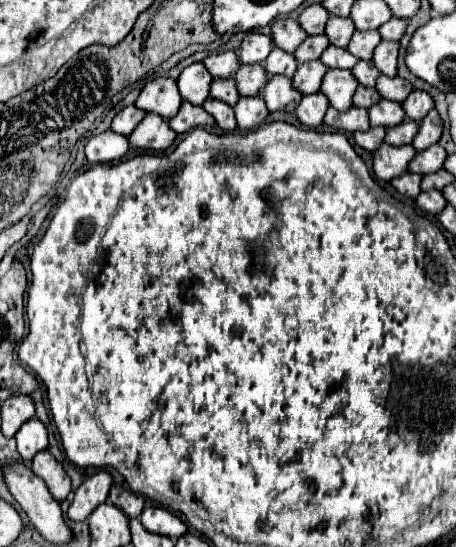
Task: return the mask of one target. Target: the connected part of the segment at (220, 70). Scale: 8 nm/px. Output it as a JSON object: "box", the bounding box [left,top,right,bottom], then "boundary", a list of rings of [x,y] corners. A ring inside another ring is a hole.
{"box":[203,50,241,78],"boundary":[[[229,50],[229,52],[221,52],[221,54],[211,54],[211,56],[207,56],[205,60],[203,60],[203,64],[205,64],[205,68],[211,72],[211,76],[215,78],[231,78],[235,72],[237,72],[237,68],[241,66],[239,64],[239,56],[237,56],[237,52],[233,52],[233,50]]]}

